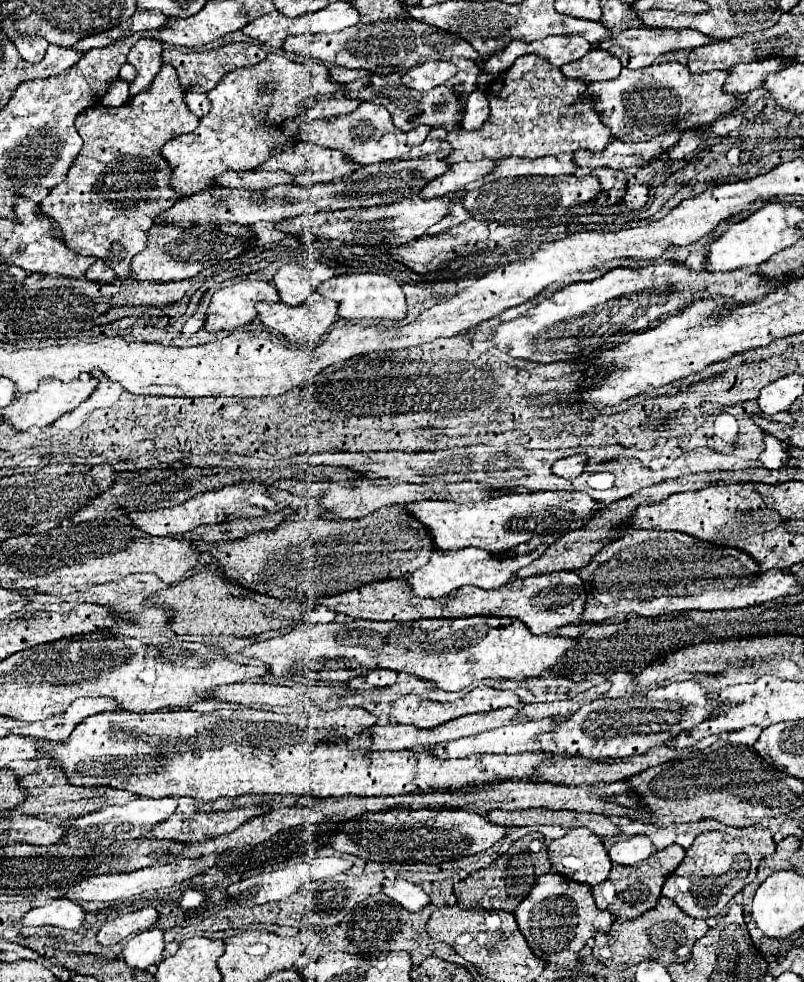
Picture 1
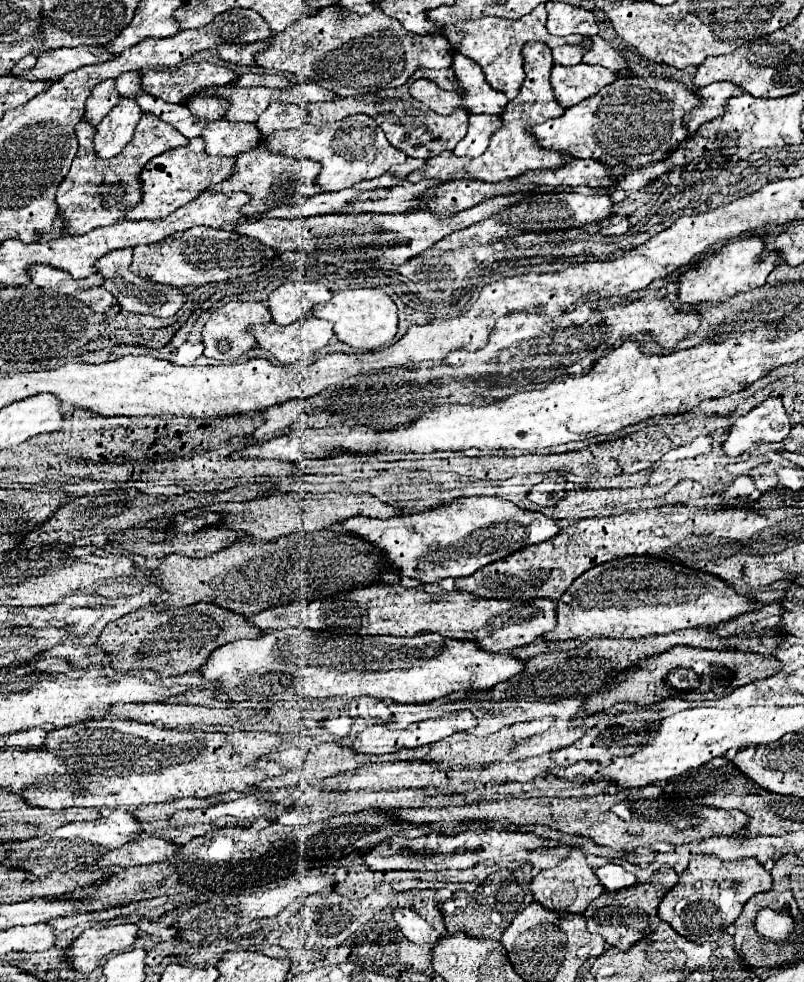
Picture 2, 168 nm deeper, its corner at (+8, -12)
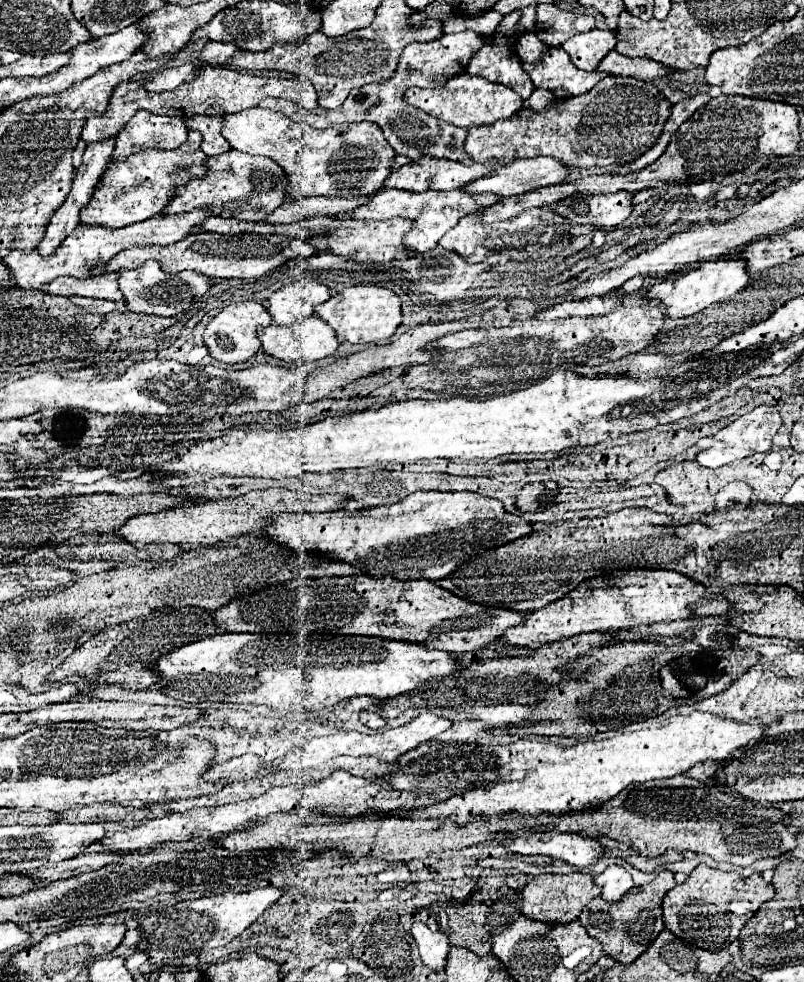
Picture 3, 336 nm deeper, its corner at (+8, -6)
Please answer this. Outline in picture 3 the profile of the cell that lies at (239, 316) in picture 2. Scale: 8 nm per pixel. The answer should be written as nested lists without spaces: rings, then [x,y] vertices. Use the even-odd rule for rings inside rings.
[[[234,302],[226,306],[220,314],[216,314],[210,324],[204,330],[204,344],[210,350],[210,356],[224,362],[224,364],[238,364],[248,358],[252,358],[260,350],[260,340],[256,336],[258,326],[268,326],[270,324],[270,314],[268,310],[258,304],[258,302]]]

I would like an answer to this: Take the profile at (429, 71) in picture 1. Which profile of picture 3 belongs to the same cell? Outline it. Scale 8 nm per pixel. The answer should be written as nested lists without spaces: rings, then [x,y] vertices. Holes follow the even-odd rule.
[[[466,72],[450,78],[440,88],[408,88],[404,98],[408,104],[412,104],[440,120],[446,120],[454,126],[462,126],[462,128],[468,128],[472,124],[476,124],[476,126],[492,124],[500,118],[510,118],[522,106],[522,98],[508,86],[500,86],[482,76],[472,76]]]

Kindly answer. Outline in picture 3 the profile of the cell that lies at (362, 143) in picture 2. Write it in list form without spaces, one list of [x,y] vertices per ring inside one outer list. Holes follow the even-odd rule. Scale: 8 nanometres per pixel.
[[[258,106],[224,116],[222,134],[234,150],[276,160],[290,178],[290,188],[286,188],[286,192],[292,200],[322,194],[344,198],[372,194],[374,190],[382,188],[396,158],[376,124],[346,122],[346,126],[318,130],[304,122],[294,122],[282,112],[272,112]]]

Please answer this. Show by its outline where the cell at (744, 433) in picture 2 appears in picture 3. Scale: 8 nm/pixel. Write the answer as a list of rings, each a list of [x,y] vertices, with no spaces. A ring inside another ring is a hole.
[[[772,404],[756,406],[752,412],[748,412],[748,414],[744,414],[744,416],[738,416],[734,422],[730,422],[726,428],[722,428],[722,430],[716,434],[716,444],[710,446],[708,450],[700,452],[700,454],[696,456],[696,460],[698,460],[702,466],[716,468],[716,466],[724,466],[724,464],[730,464],[730,462],[734,462],[734,460],[752,456],[752,454],[756,454],[756,452],[768,452],[768,450],[772,448],[772,440],[774,440],[774,436],[778,434],[780,426],[782,426],[780,412],[778,412]]]

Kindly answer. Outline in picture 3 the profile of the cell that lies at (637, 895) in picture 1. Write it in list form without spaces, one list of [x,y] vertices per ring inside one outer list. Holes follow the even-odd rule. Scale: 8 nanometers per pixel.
[[[660,870],[658,876],[650,884],[634,886],[630,890],[630,894],[626,894],[626,898],[622,898],[622,902],[608,904],[600,896],[590,900],[588,906],[580,914],[580,922],[586,928],[586,932],[604,946],[606,954],[610,954],[614,960],[618,960],[622,964],[630,964],[634,958],[638,958],[646,950],[646,946],[652,944],[652,940],[664,928],[662,898],[674,886],[676,886],[674,874],[670,870]]]

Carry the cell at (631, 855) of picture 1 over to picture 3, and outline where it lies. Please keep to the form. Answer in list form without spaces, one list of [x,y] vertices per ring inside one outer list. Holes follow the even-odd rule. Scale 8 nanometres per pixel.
[[[610,864],[602,874],[594,878],[594,882],[602,888],[602,898],[606,898],[608,902],[622,900],[622,896],[634,886],[628,870],[618,864]]]

